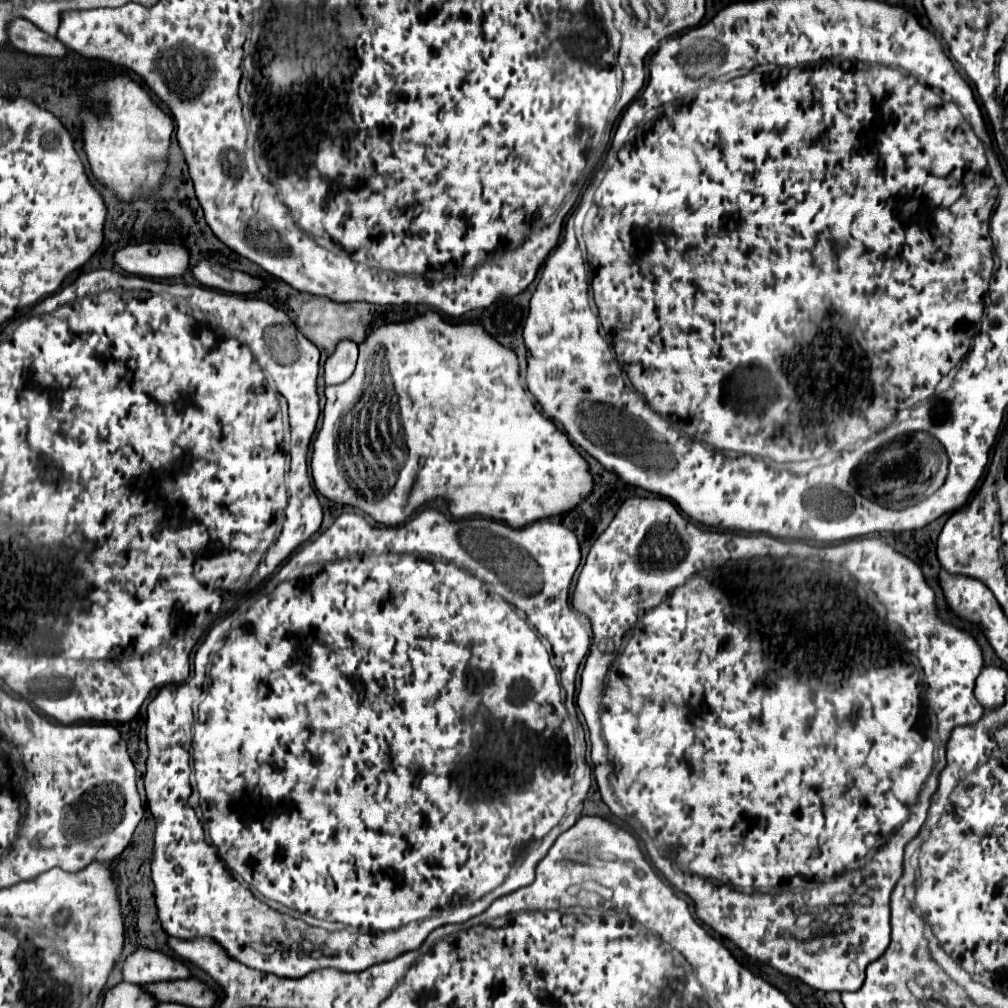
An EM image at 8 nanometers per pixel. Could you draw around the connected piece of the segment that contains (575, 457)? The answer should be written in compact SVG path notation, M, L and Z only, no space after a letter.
M427 312L425 316L419 316L411 322L381 326L375 332L371 332L367 336L367 340L359 346L359 362L357 362L353 376L343 384L327 386L325 396L327 396L327 404L323 410L323 424L315 436L313 456L311 456L315 488L333 502L349 504L349 506L363 510L379 524L399 526L399 524L407 522L409 516L423 504L433 502L435 498L445 498L449 502L449 512L453 518L467 518L473 514L481 514L481 516L505 522L513 528L521 528L521 526L537 522L541 518L549 518L549 516L561 514L565 510L573 510L593 488L593 478L589 474L589 466L581 458L581 454L575 450L575 446L569 442L567 434L557 430L557 426L533 406L527 390L523 388L523 384L519 380L519 366L517 366L515 352L499 346L481 326L475 326L475 324L453 326L453 324L447 324L445 320L441 320L441 316L437 312Z

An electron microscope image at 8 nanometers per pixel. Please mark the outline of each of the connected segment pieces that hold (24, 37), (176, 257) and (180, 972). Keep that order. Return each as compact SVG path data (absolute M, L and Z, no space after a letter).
M25 18L11 20L7 28L7 36L9 36L9 44L21 52L29 52L37 56L53 56L53 58L63 58L67 52L67 48L55 36L45 34Z
M129 244L113 254L113 262L127 274L145 278L177 278L189 266L189 252L179 244Z
M139 948L123 962L123 980L131 984L149 984L159 980L189 978L189 968L161 952Z

